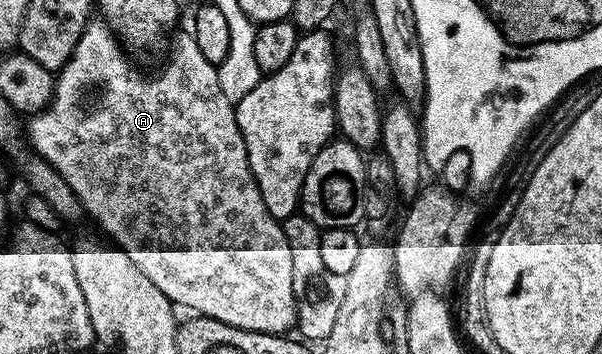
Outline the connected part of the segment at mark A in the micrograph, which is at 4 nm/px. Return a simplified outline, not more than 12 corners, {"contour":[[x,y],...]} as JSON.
{"contour":[[92,18],[25,135],[196,316],[287,335],[290,243],[194,34]]}

